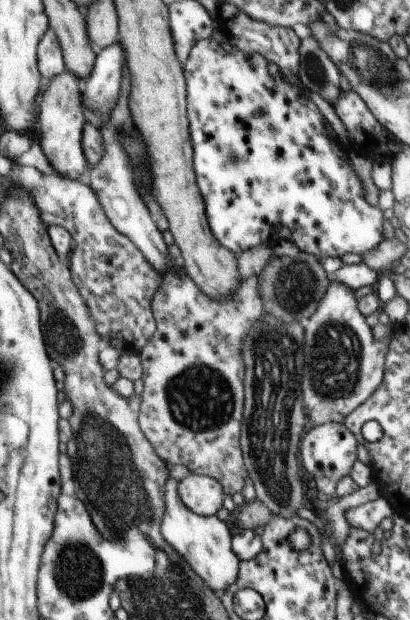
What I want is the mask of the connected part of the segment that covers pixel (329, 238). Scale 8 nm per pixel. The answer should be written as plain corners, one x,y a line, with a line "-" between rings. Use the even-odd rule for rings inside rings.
213,38
202,39
194,44
183,66
183,73
187,82
187,117
193,144
196,182
204,199
208,224
216,240
224,248
227,248
233,255
240,256
247,250
260,245
271,244
279,248
284,243
292,243
298,246
301,254
314,255
326,262
328,259
340,259
348,252
364,256
384,240
382,236
382,226
386,220
384,211
379,206
370,205
364,199
362,180
354,171
350,159
329,133
326,117
310,99
308,89
287,81
280,73
272,76
268,71
268,60
262,54
258,52
246,54
235,47
228,52

